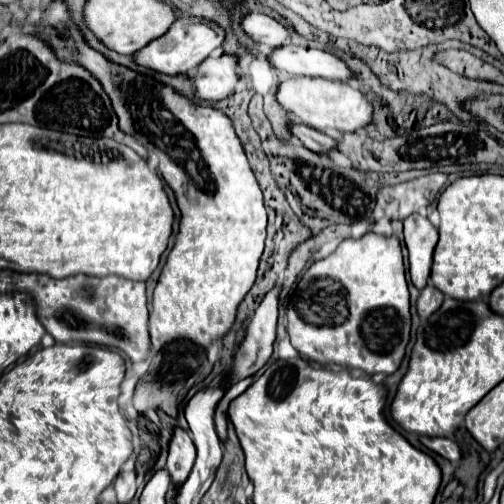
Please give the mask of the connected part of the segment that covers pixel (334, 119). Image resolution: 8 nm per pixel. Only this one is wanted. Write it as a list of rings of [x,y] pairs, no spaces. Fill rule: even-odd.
[[[290,76],[288,80],[280,82],[276,90],[276,102],[288,112],[298,116],[304,124],[316,130],[336,130],[336,132],[354,132],[364,128],[372,120],[372,104],[366,96],[350,84],[340,80],[326,80],[326,78],[310,78],[310,76]]]

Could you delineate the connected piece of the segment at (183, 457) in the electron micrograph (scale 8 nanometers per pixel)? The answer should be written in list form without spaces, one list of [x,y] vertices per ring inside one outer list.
[[[176,428],[170,440],[170,454],[166,462],[168,474],[176,488],[180,488],[180,484],[184,484],[184,480],[190,476],[194,460],[196,460],[196,448],[192,438],[184,430]]]

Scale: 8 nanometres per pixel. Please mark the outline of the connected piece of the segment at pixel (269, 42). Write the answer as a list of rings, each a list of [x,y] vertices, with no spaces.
[[[246,12],[240,18],[240,26],[254,42],[266,44],[270,48],[282,46],[288,36],[286,28],[280,22],[276,22],[274,18],[266,16],[266,14],[260,14],[260,12]]]

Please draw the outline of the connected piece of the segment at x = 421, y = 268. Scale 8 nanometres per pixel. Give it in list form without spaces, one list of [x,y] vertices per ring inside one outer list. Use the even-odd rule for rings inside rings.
[[[412,214],[404,220],[404,242],[410,260],[410,280],[422,290],[430,276],[432,252],[438,242],[438,230],[420,214]]]

